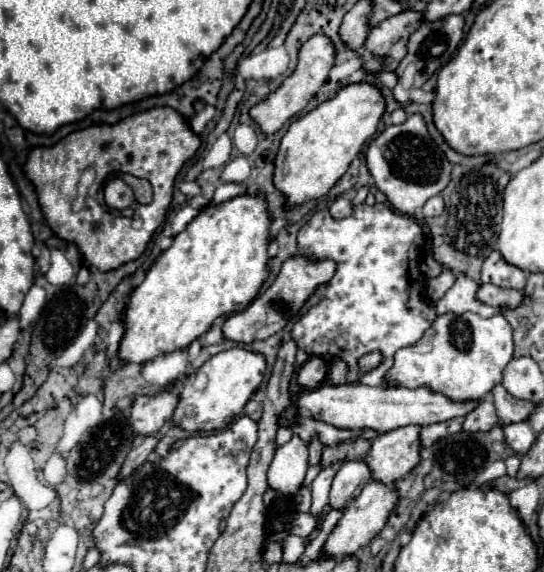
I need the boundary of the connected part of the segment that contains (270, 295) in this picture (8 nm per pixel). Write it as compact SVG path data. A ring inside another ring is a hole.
M290 257L278 277L274 279L274 283L260 293L244 311L238 311L234 315L230 315L222 327L224 337L232 339L236 343L252 343L258 337L268 337L278 333L280 329L286 327L286 323L290 319L294 319L300 309L304 307L304 303L322 287L326 287L330 283L330 279L336 273L336 263L332 259L310 259L310 257Z

